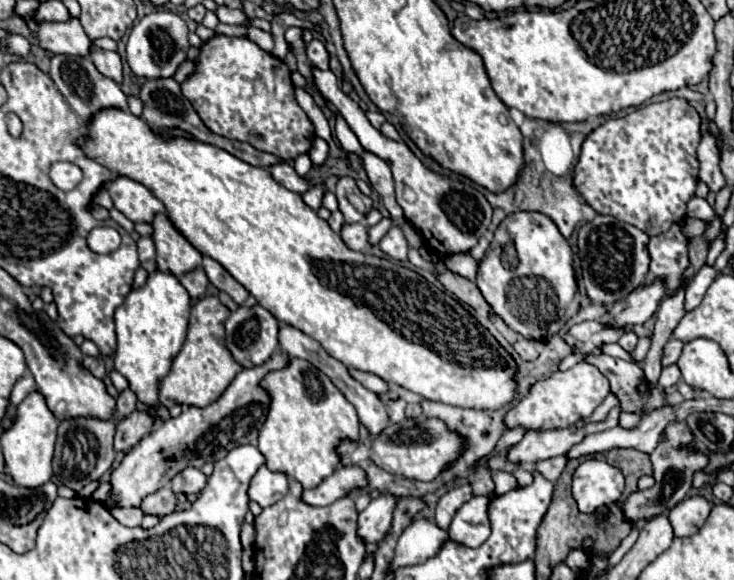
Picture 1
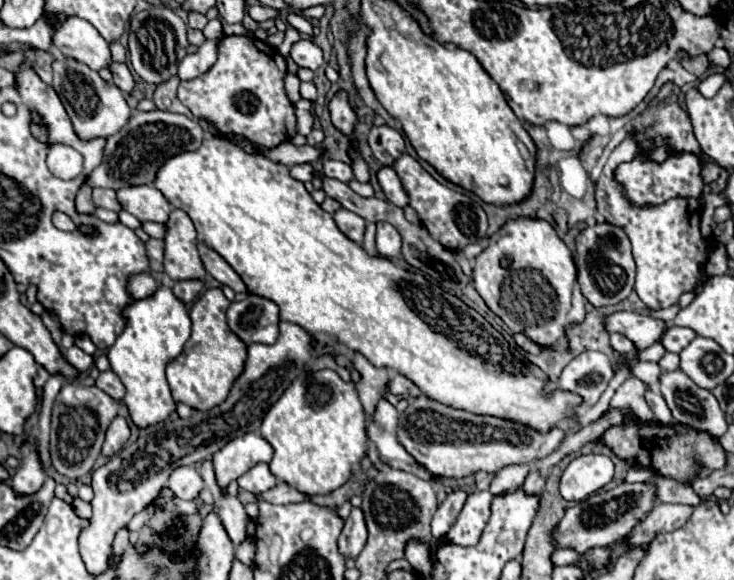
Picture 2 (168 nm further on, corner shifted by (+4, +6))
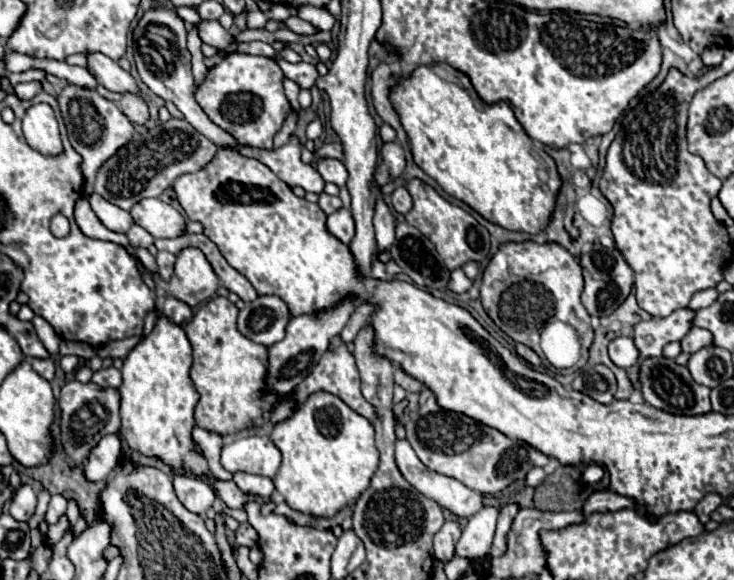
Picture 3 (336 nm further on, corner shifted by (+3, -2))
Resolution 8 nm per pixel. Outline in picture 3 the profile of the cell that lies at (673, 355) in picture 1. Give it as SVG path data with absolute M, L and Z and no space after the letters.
M692 328L690 334L686 334L686 338L680 340L680 344L682 344L682 352L694 354L696 350L712 344L712 334L708 330L702 330L702 328Z

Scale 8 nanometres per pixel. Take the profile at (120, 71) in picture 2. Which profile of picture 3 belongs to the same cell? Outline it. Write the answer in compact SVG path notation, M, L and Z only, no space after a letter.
M122 94L122 98L120 98L118 104L120 104L120 110L132 122L144 124L148 120L148 106L146 106L146 102L140 96L136 96L136 94Z

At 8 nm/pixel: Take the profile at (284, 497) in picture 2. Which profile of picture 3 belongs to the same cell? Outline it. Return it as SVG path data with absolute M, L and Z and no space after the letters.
M160 316L154 330L144 336L124 358L122 366L122 386L120 386L120 416L122 428L120 434L128 442L132 450L142 452L144 456L156 456L170 464L172 468L184 466L198 474L208 474L208 478L216 484L220 498L226 502L228 508L240 508L248 502L270 502L270 498L250 496L234 482L222 482L214 478L208 470L206 458L192 450L192 428L194 428L194 406L198 402L198 392L194 390L188 370L192 366L192 346L186 338L182 326L174 326L170 318Z

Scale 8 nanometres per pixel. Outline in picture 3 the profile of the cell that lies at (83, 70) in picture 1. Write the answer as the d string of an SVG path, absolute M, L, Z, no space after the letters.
M68 84L58 94L58 104L60 104L60 112L62 112L62 118L64 118L64 124L68 128L70 144L82 156L82 172L84 172L84 180L86 180L84 192L86 194L92 194L92 184L94 184L96 170L120 146L124 146L132 138L132 134L134 134L132 122L126 118L126 114L122 114L122 110L114 102L102 98L92 88L82 88L82 86Z

